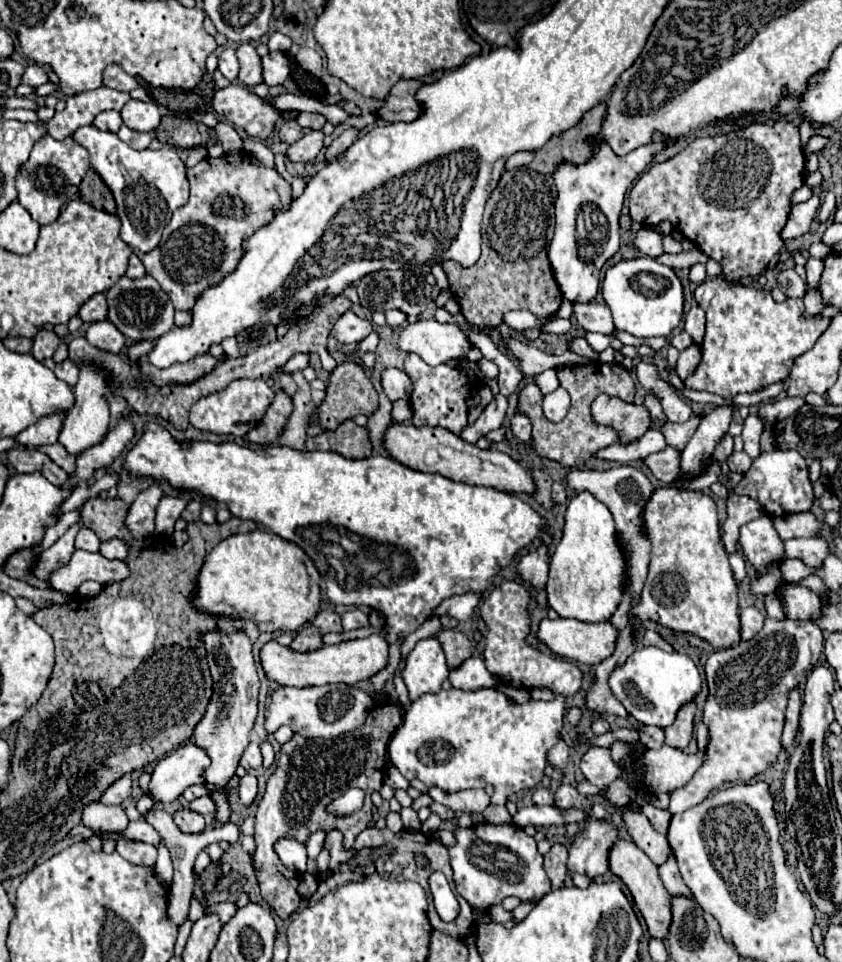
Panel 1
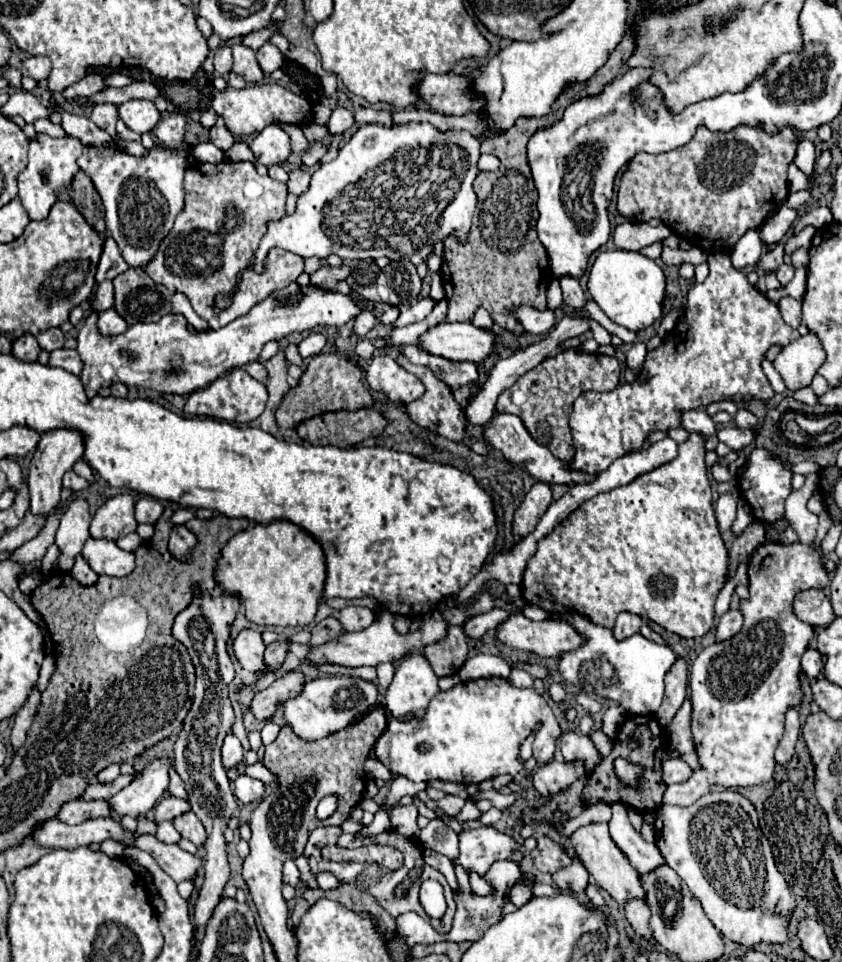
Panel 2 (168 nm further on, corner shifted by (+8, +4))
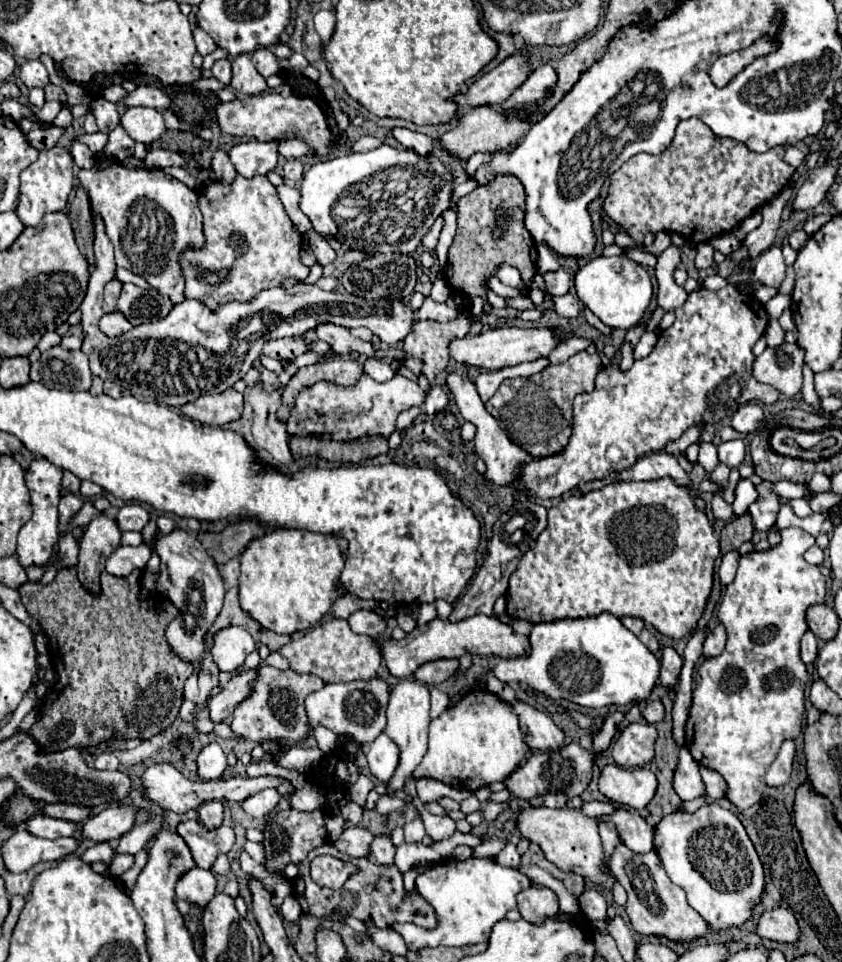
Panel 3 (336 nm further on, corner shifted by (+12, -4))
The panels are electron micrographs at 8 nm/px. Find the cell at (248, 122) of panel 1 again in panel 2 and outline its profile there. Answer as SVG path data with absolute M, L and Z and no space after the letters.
M276 82L272 84L248 84L242 90L236 90L232 86L228 86L222 92L216 92L212 98L212 110L224 118L226 128L232 134L256 134L262 132L266 126L276 124L276 122L290 122L290 124L302 124L312 120L312 110L308 100L304 100L302 96L296 96L294 92L278 86Z

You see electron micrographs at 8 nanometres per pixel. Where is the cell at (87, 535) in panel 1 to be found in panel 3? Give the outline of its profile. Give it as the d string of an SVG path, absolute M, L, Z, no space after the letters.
M62 494L60 496L60 504L58 504L58 512L60 512L60 528L64 532L64 528L68 526L70 518L82 508L82 500L76 494Z

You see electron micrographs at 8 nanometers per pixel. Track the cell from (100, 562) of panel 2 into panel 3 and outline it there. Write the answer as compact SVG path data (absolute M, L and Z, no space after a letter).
M148 544L120 546L106 560L106 570L114 576L128 576L134 570L144 570L150 560L150 554L152 554L152 548Z

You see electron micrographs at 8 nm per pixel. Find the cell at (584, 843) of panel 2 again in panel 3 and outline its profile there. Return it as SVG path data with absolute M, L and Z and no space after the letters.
M524 806L516 814L516 828L520 830L520 834L524 838L538 844L540 850L544 852L546 860L550 860L558 868L580 874L586 880L592 880L592 882L604 886L606 890L610 890L614 876L604 874L600 870L600 864L606 862L606 856L604 856L604 850L600 844L596 820L584 816L580 810L574 810L574 808L554 810L554 808L546 808L546 806Z

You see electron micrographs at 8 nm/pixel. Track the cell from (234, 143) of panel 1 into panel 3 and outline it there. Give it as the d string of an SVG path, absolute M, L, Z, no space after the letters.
M218 150L212 158L212 170L216 174L216 178L222 182L222 184L230 184L234 178L236 178L236 170L232 166L232 162L228 160L228 154Z

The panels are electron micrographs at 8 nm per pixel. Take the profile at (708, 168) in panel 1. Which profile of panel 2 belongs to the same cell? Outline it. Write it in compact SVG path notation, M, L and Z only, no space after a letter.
M746 124L728 132L710 132L702 126L688 144L672 152L656 156L640 152L630 160L618 190L618 212L630 222L648 222L658 218L670 226L676 236L692 246L702 248L706 254L722 250L732 252L736 242L748 230L758 230L764 220L786 202L786 170L796 158L796 148L798 134L788 126L776 134L768 134L762 126Z

